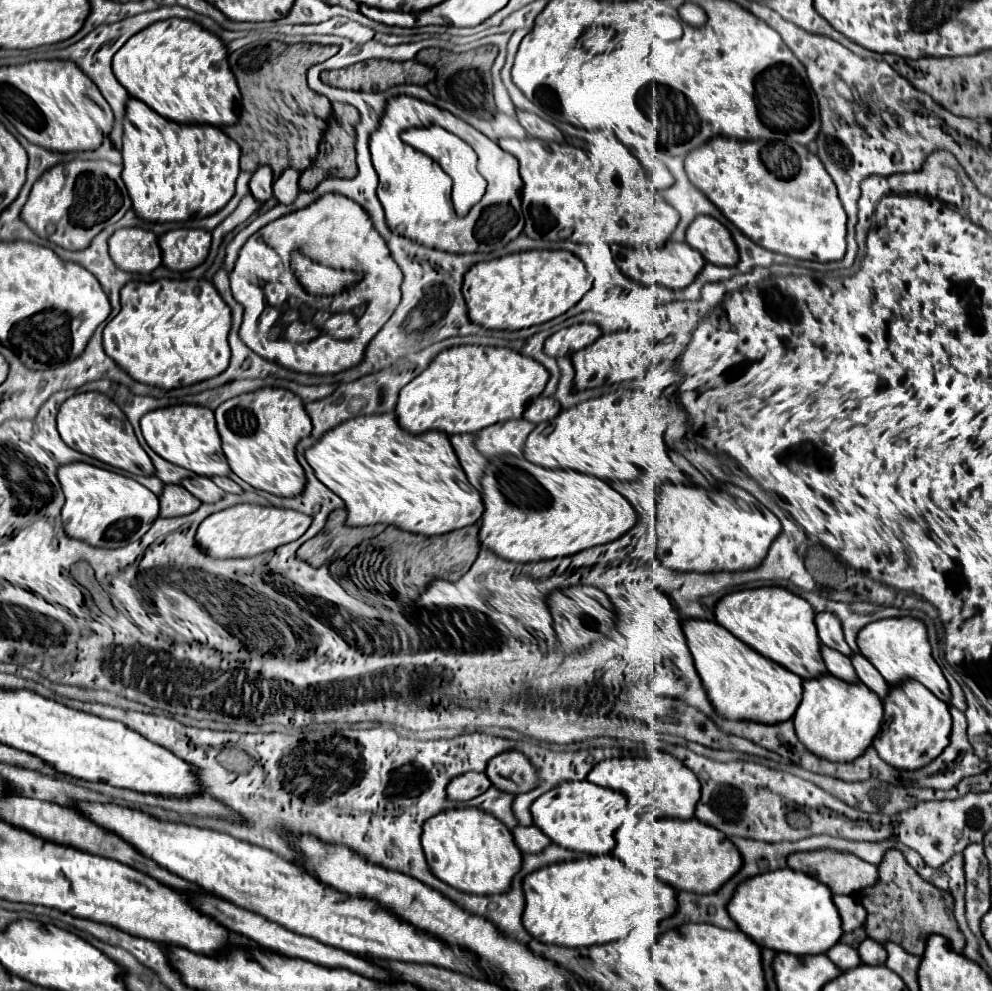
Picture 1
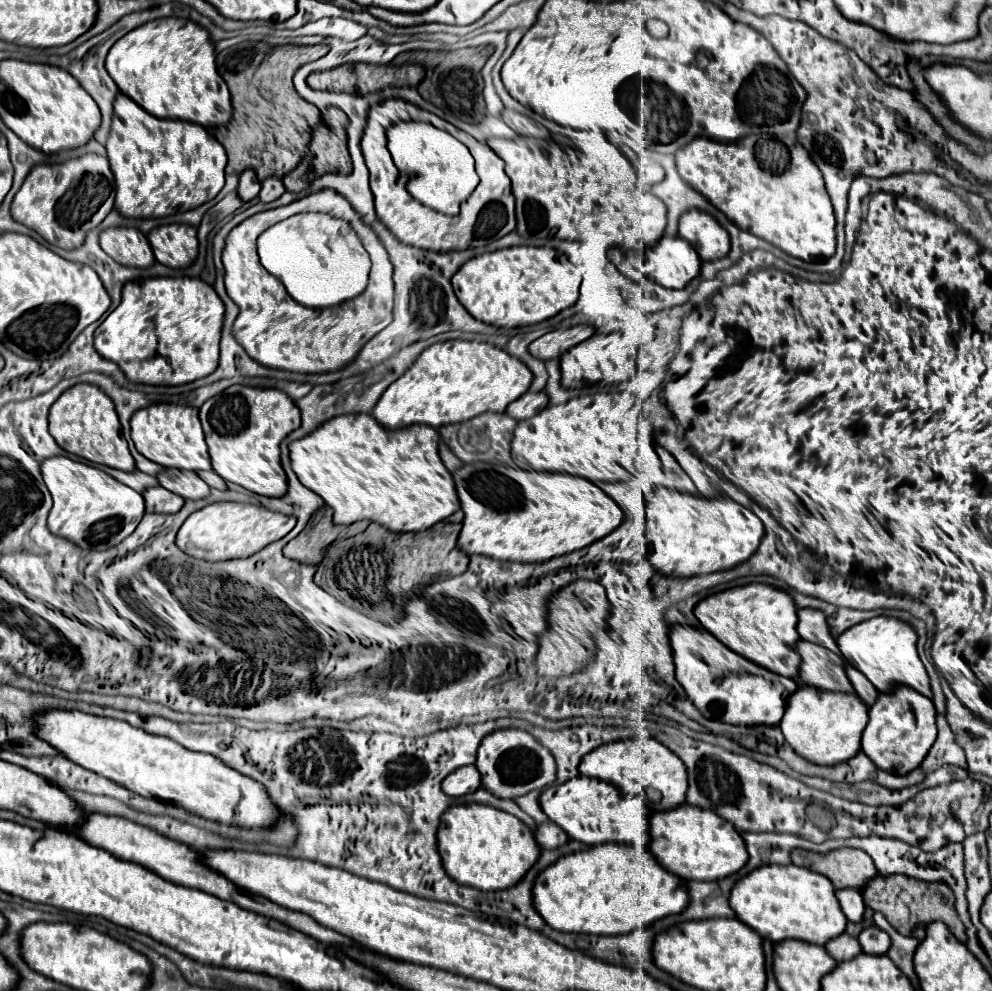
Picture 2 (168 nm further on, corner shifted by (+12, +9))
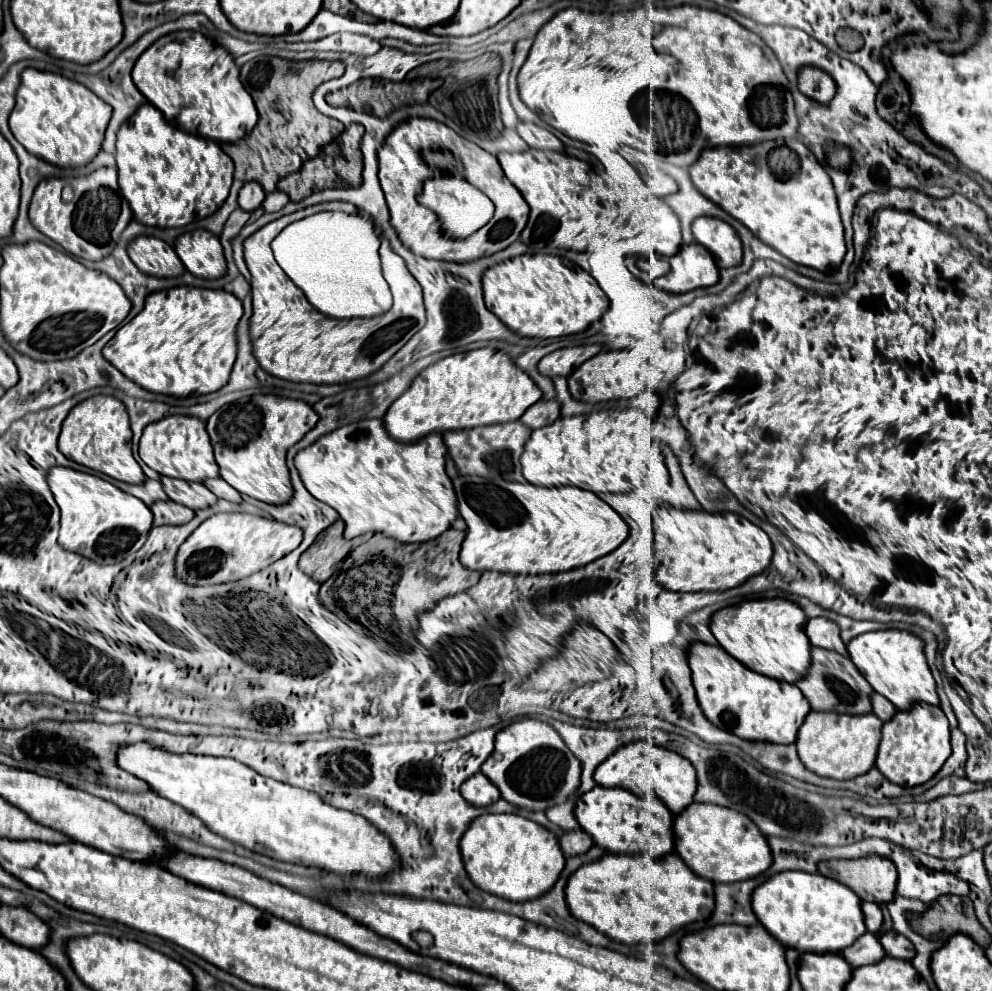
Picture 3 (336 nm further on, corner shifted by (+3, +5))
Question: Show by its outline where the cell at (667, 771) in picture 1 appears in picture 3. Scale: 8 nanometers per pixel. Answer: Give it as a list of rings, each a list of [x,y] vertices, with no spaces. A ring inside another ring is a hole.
[[[633,741],[619,747],[597,767],[595,783],[601,787],[627,789],[637,797],[643,797],[647,791],[655,791],[655,795],[675,815],[693,803],[693,795],[697,791],[697,775],[693,765],[675,751],[653,745],[649,741]]]

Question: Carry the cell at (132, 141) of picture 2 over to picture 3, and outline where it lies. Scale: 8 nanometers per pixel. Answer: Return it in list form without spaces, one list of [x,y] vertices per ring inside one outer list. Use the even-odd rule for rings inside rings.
[[[143,103],[143,105],[121,125],[121,129],[117,131],[117,153],[115,153],[115,157],[117,157],[117,173],[119,173],[119,187],[121,187],[121,193],[123,193],[125,199],[129,201],[129,207],[131,207],[131,211],[133,211],[133,217],[135,217],[139,223],[143,223],[143,225],[151,225],[151,227],[183,227],[183,225],[187,225],[187,223],[193,223],[193,221],[199,221],[199,219],[203,219],[203,217],[213,215],[213,213],[225,203],[225,199],[229,197],[229,189],[231,189],[231,181],[233,181],[233,161],[229,159],[229,155],[223,153],[221,147],[219,147],[215,141],[211,141],[211,139],[205,139],[205,137],[201,139],[201,137],[197,137],[197,135],[189,135],[189,133],[185,133],[185,131],[179,131],[179,129],[167,125],[167,121],[163,119],[163,115],[161,115],[151,103]]]

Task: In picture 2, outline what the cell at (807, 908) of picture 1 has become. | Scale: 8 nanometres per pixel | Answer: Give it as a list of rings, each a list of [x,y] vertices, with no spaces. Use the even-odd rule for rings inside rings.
[[[764,865],[764,867],[754,869],[752,873],[748,873],[744,879],[740,879],[734,885],[732,895],[730,895],[730,907],[736,911],[736,917],[742,923],[746,923],[764,939],[770,939],[774,943],[784,941],[784,939],[798,939],[798,941],[806,941],[814,945],[824,945],[836,935],[844,933],[846,923],[848,923],[836,899],[836,889],[828,881],[828,877],[808,871],[808,869],[800,869],[796,865]]]

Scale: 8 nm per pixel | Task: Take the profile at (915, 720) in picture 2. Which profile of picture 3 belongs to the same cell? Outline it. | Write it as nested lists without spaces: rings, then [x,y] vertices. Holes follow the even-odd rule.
[[[913,703],[907,711],[897,711],[891,721],[883,723],[883,737],[877,753],[877,769],[893,783],[915,787],[929,781],[951,753],[949,721],[941,707],[929,703]]]

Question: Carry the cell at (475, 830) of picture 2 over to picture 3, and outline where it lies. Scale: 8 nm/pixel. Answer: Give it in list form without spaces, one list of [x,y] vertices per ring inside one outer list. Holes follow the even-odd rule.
[[[485,813],[473,819],[459,841],[459,849],[469,879],[485,893],[507,901],[525,901],[543,895],[553,887],[565,865],[565,855],[557,837],[521,815]]]

